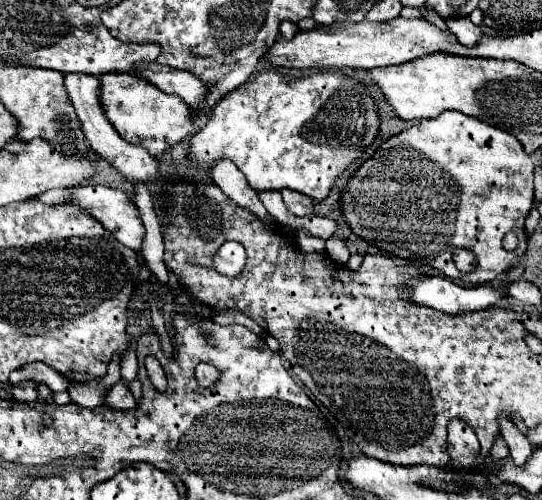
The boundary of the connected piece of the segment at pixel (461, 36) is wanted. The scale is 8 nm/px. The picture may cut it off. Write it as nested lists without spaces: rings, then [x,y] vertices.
[[[461,17],[461,19],[445,19],[445,23],[447,23],[449,31],[455,33],[457,39],[459,39],[463,45],[467,45],[467,47],[473,47],[473,43],[477,43],[477,39],[483,35],[483,33],[479,31],[479,27],[471,23],[469,17]]]

